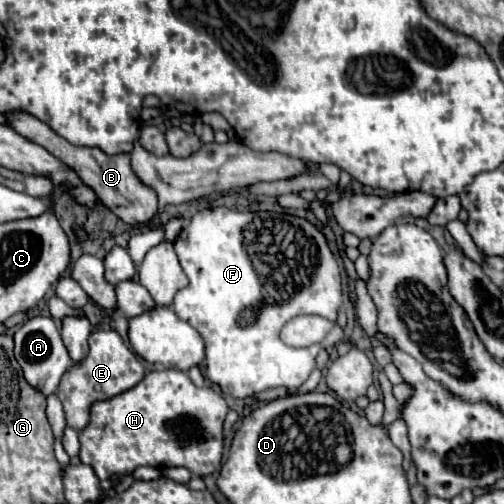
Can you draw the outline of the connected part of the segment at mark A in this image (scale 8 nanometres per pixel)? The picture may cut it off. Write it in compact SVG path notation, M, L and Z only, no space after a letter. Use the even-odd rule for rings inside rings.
M36 316L26 320L14 334L14 356L20 362L24 376L28 382L32 382L32 386L36 386L36 390L40 390L44 396L56 392L58 382L62 378L62 374L70 368L72 358L60 338L60 332L54 324L54 320L50 316Z

